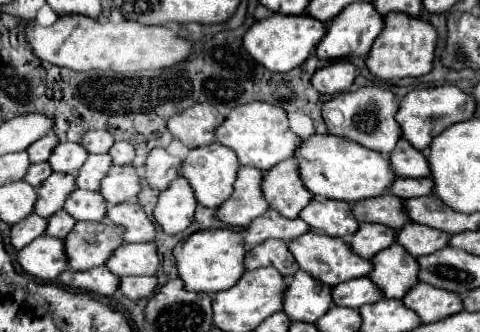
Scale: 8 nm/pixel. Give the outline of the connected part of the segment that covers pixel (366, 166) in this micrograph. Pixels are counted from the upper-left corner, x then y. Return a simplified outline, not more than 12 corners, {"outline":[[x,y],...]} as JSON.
{"outline":[[336,135],[296,147],[314,197],[352,203],[386,193],[386,155]]}

